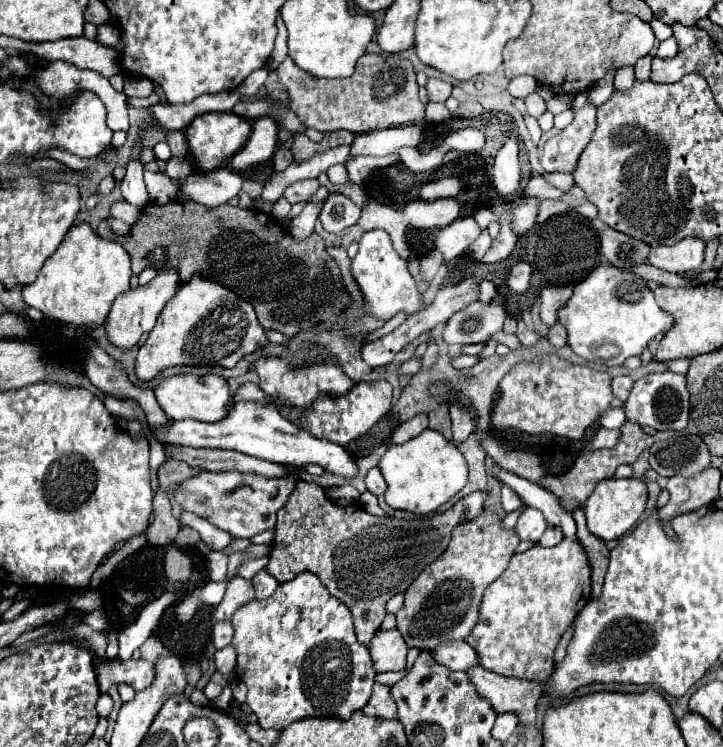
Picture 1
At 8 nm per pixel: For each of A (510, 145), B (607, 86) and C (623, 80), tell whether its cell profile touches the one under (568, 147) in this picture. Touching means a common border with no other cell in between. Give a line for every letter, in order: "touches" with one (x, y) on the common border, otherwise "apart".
A: apart
B: touches (592, 103)
C: apart

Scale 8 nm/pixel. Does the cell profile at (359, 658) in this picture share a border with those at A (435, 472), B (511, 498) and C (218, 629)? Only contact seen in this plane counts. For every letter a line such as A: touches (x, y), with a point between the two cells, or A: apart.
A: apart
B: apart
C: touches (233, 631)

